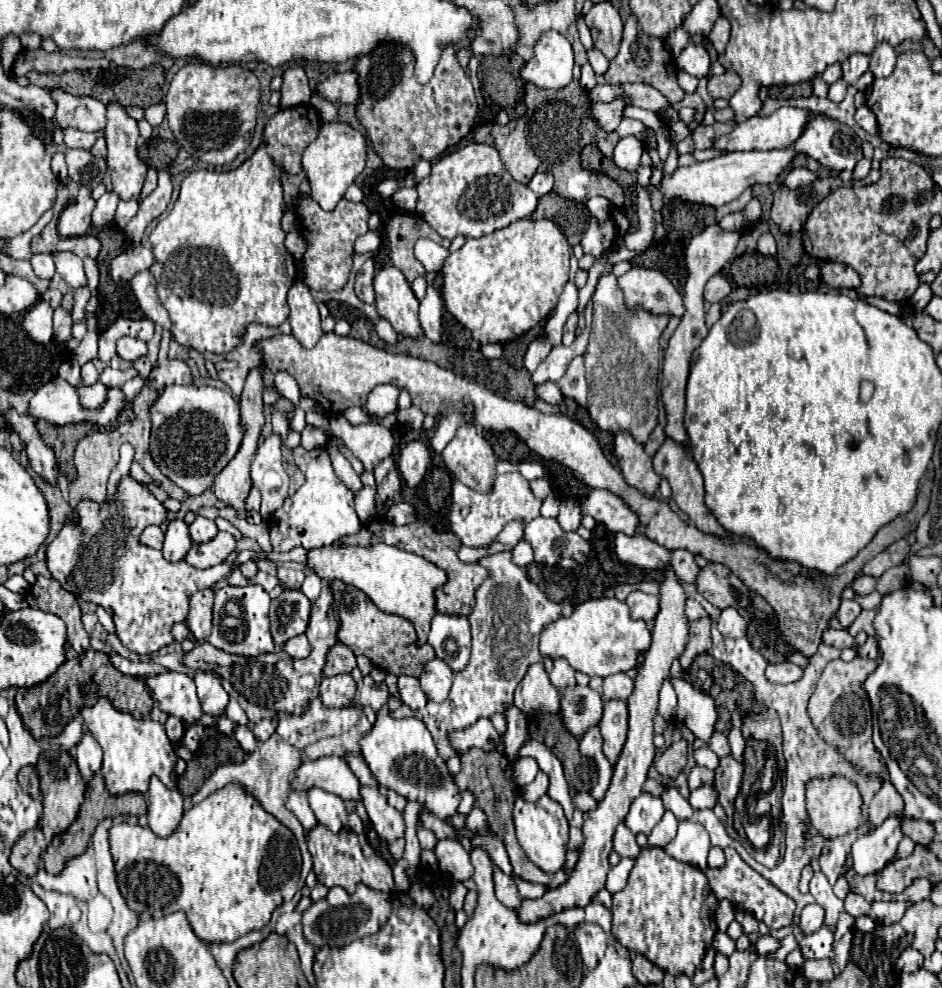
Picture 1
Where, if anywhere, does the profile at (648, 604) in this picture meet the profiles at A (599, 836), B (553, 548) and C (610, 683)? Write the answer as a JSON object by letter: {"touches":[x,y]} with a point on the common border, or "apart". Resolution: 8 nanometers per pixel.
{"A":{"touches":[659,607]},"B":"apart","C":"apart"}

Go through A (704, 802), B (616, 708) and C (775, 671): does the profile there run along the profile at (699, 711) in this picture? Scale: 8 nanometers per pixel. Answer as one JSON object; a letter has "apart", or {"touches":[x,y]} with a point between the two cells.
{"A":"apart","B":"apart","C":"apart"}

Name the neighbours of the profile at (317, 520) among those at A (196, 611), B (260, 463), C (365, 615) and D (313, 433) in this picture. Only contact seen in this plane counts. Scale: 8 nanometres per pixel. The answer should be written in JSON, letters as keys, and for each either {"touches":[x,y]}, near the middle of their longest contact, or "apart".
{"A":"apart","B":{"touches":[277,509]},"C":"apart","D":{"touches":[312,448]}}

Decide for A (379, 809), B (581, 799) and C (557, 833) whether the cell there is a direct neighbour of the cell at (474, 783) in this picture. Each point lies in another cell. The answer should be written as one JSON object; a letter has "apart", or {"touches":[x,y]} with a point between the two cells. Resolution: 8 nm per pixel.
{"A":"apart","B":"apart","C":{"touches":[521,846]}}

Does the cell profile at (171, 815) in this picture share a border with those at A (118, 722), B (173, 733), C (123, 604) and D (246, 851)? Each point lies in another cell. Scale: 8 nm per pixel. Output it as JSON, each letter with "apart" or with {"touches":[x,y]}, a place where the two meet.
{"A":{"touches":[165,784]},"B":"apart","C":"apart","D":{"touches":[171,833]}}

